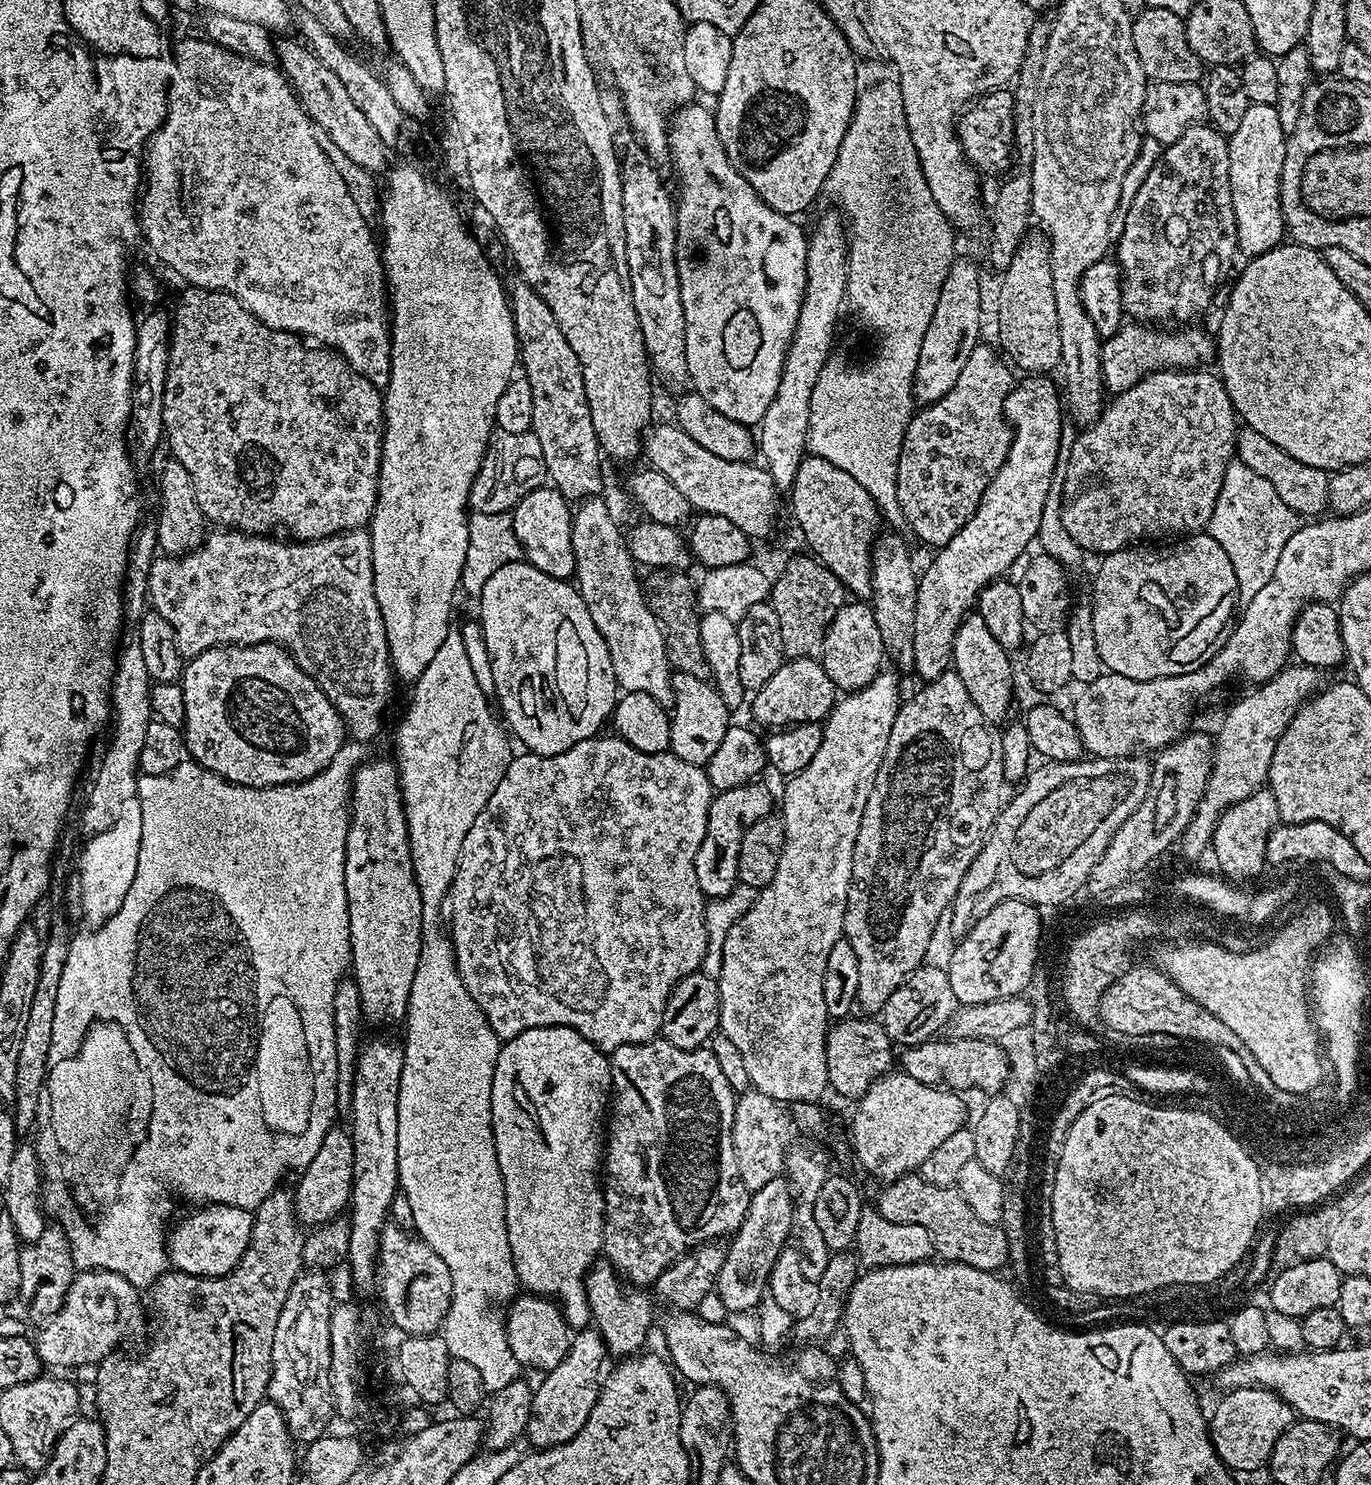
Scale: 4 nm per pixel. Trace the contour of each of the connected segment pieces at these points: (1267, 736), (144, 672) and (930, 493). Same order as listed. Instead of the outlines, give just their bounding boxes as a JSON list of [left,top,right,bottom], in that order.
[[1184,663,1321,846],[82,629,154,836],[895,342,1014,546]]

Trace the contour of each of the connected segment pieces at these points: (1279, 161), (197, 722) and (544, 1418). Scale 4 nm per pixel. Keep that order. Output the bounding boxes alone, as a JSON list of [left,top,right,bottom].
[[1228,104,1287,258],[182,644,346,788],[526,1326,606,1449]]

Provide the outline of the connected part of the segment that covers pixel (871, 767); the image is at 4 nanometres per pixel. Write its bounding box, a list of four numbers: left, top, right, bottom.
[718,670,902,1102]

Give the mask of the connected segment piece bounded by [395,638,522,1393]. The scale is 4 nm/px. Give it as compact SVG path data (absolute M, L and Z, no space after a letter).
M459 638L444 640L442 646L438 646L438 654L430 658L430 666L426 666L415 680L413 704L408 708L404 725L396 732L395 759L400 770L400 797L404 800L408 823L412 869L422 894L424 941L408 1003L408 1041L402 1044L404 1065L398 1094L398 1188L410 1201L415 1235L425 1240L450 1270L452 1305L442 1329L449 1357L472 1363L478 1374L482 1374L482 1382L489 1393L503 1393L517 1383L516 1375L522 1372L522 1367L507 1344L505 1321L500 1316L492 1316L495 1304L507 1305L518 1292L504 1221L503 1178L496 1161L492 1133L491 1082L502 1041L494 1034L484 1011L476 1005L462 982L456 968L456 951L441 924L441 912L458 866L462 838L466 838L466 830L470 830L474 818L478 818L482 806L486 806L490 794L494 794L494 786L498 786L502 774L506 774L514 749L508 745L509 733L502 727L494 708L492 713L486 693L474 679L470 658L466 658L464 643Z

